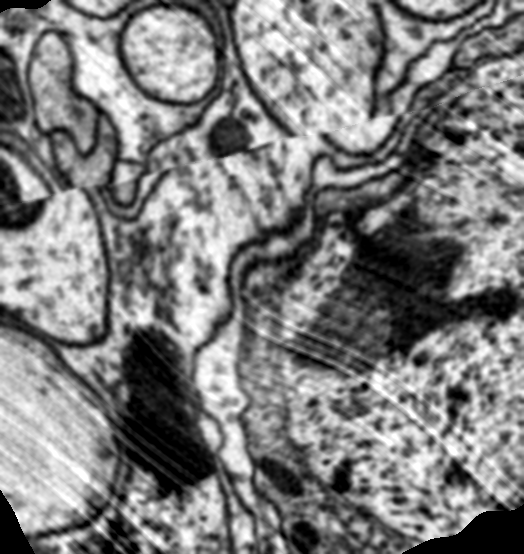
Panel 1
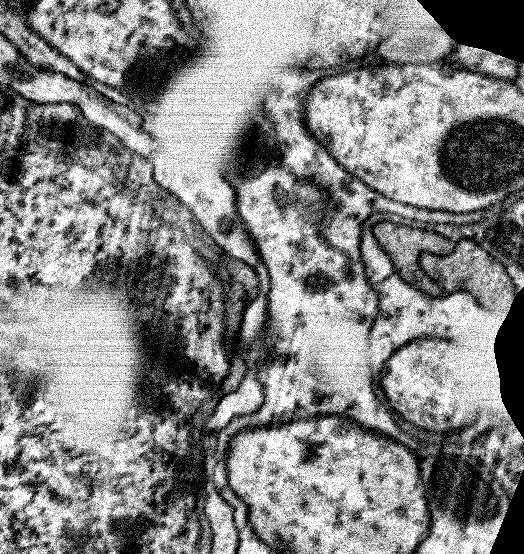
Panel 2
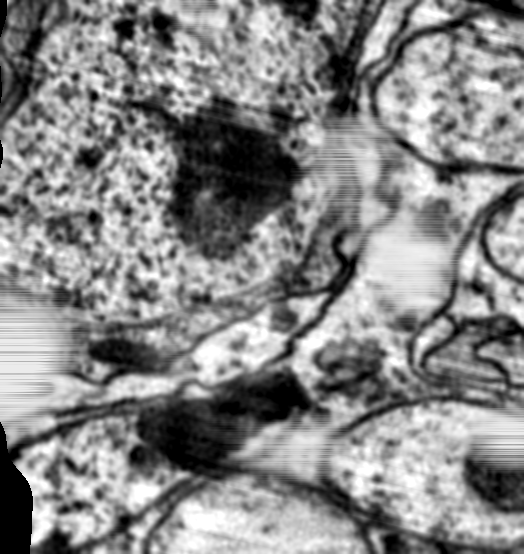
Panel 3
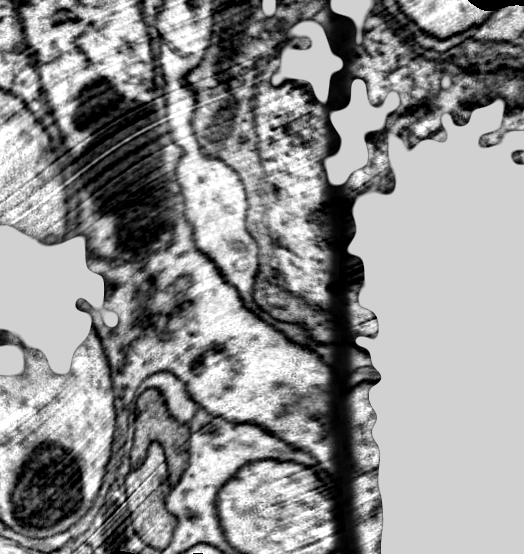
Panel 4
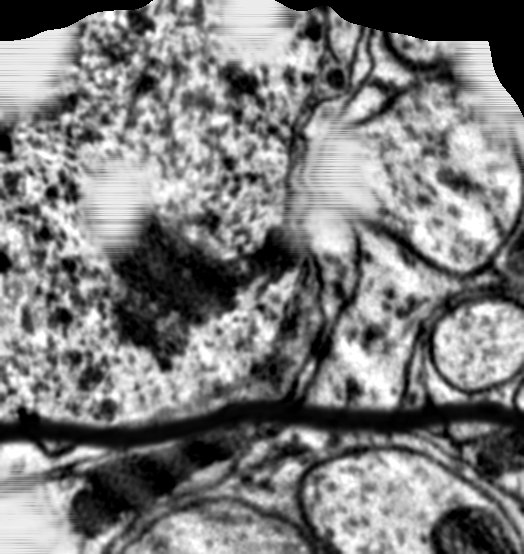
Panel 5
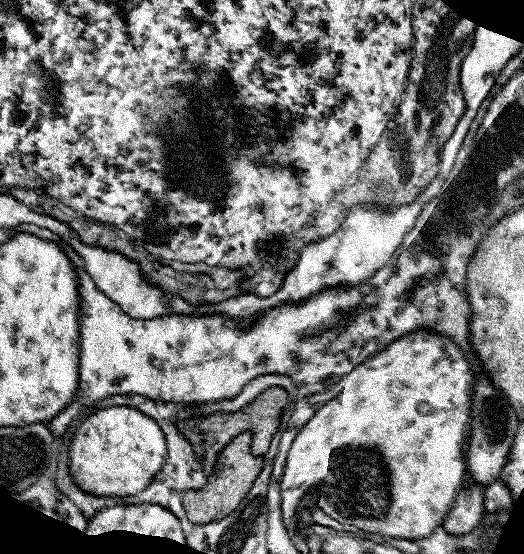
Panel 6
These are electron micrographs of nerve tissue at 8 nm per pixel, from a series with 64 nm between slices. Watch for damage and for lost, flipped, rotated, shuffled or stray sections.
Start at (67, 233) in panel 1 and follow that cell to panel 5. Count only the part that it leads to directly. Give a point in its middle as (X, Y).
(428, 543)

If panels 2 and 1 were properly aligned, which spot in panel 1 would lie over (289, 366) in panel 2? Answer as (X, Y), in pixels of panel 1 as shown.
(277, 159)

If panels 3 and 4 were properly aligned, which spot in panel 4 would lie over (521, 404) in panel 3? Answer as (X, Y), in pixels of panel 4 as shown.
(108, 489)

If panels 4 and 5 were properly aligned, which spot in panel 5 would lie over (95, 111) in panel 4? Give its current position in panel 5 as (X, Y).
(98, 515)

